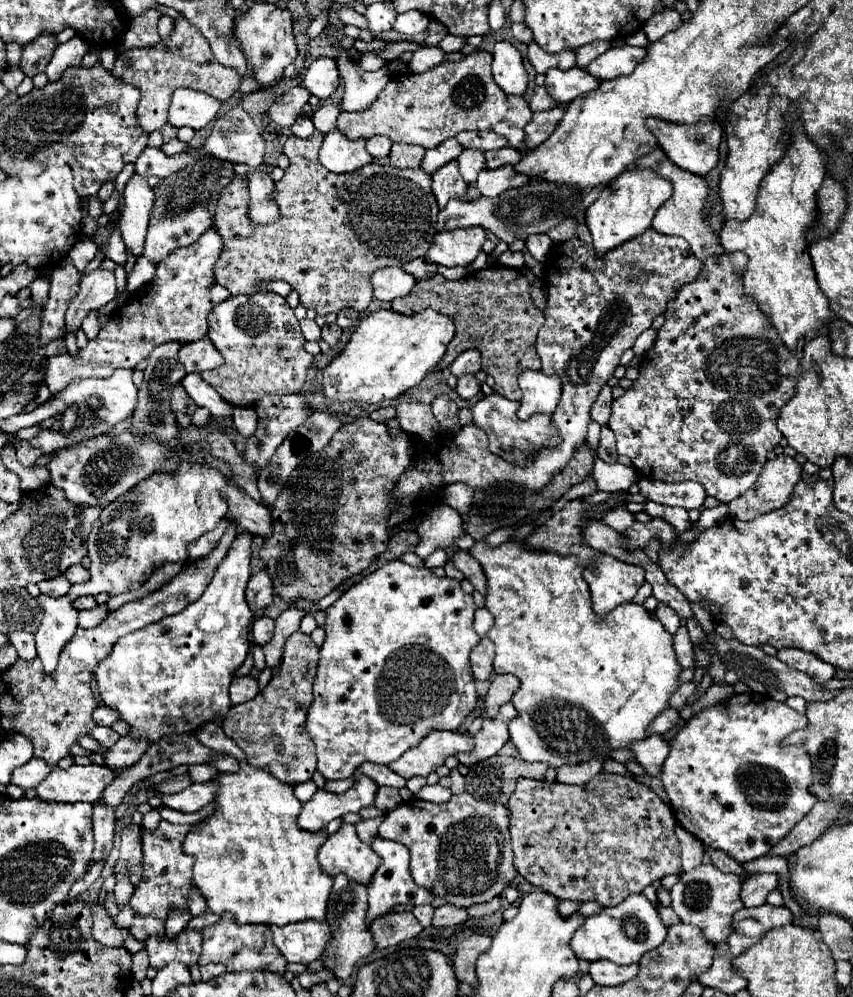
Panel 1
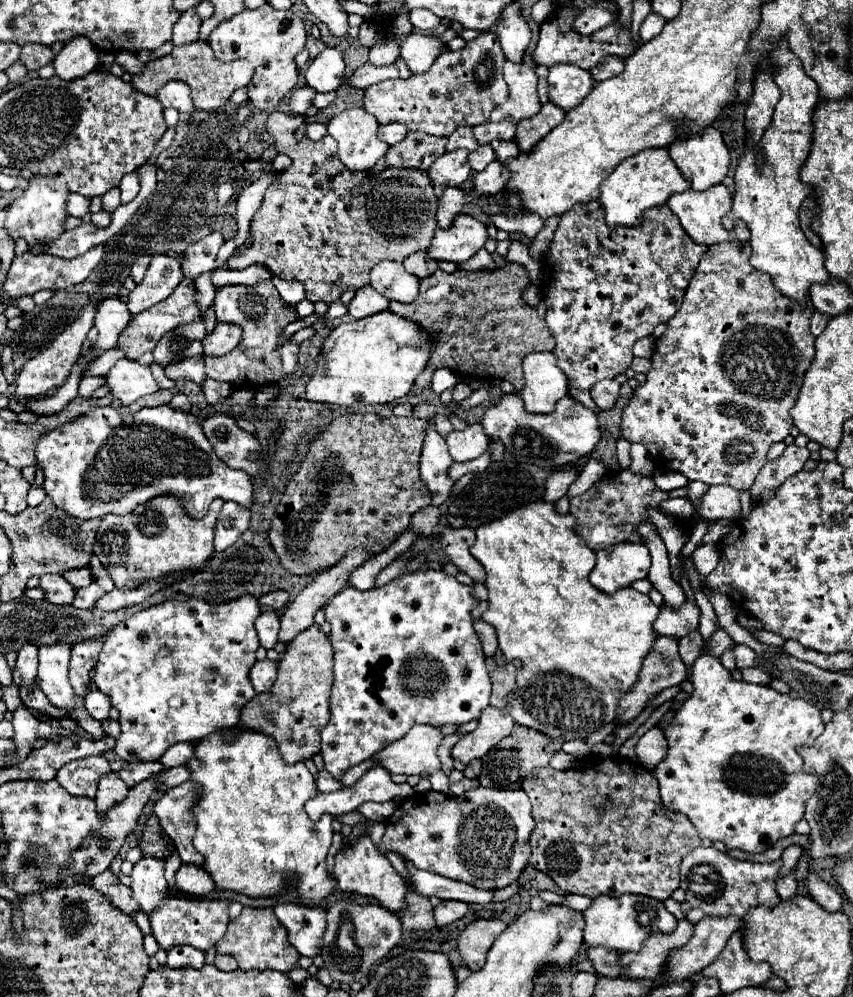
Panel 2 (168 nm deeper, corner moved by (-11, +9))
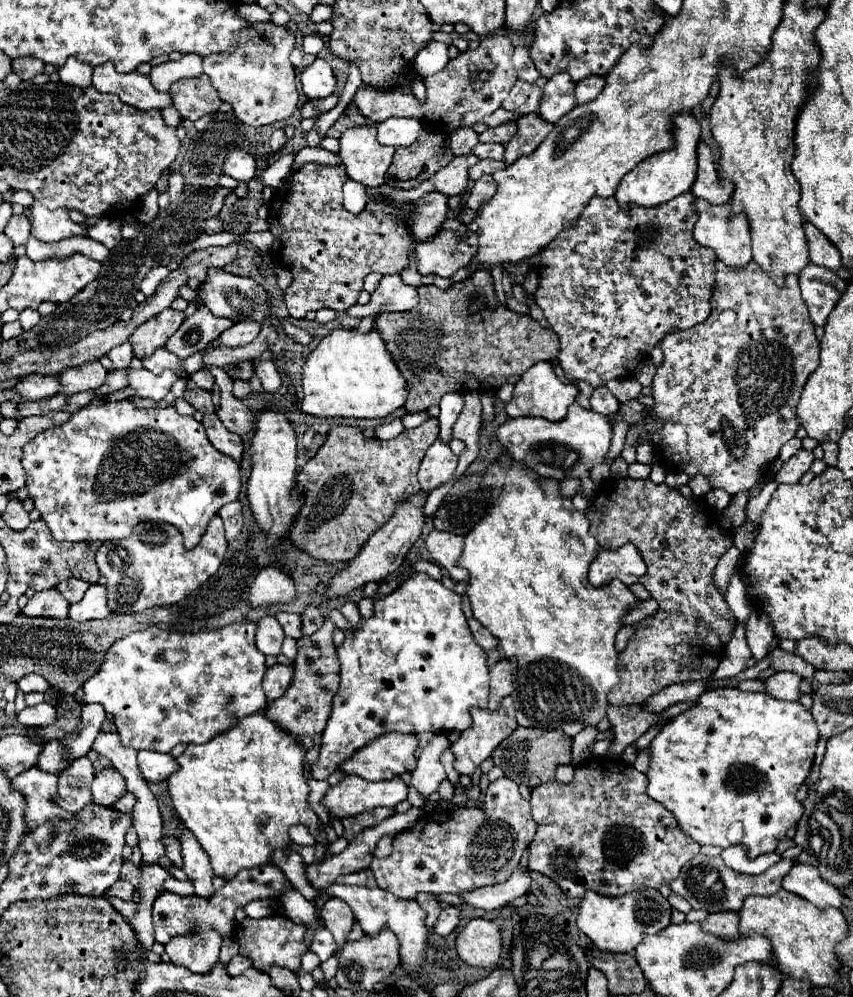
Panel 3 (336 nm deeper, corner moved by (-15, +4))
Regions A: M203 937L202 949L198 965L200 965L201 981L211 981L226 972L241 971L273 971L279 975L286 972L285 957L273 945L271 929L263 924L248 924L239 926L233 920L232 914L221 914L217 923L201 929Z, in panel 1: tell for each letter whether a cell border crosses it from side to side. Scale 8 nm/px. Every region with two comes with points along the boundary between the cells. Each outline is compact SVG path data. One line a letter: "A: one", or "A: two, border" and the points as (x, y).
A: two, border (201, 966), (209, 963), (220, 963), (227, 971)

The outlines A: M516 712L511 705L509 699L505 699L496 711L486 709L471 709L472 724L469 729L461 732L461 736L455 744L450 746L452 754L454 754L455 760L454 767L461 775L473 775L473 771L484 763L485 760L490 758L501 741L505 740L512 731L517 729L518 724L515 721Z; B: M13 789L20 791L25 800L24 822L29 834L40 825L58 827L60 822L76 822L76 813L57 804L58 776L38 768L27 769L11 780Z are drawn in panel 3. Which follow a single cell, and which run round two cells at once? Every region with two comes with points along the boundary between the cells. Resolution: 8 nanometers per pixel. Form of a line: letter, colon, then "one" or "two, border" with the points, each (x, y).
A: one
B: one

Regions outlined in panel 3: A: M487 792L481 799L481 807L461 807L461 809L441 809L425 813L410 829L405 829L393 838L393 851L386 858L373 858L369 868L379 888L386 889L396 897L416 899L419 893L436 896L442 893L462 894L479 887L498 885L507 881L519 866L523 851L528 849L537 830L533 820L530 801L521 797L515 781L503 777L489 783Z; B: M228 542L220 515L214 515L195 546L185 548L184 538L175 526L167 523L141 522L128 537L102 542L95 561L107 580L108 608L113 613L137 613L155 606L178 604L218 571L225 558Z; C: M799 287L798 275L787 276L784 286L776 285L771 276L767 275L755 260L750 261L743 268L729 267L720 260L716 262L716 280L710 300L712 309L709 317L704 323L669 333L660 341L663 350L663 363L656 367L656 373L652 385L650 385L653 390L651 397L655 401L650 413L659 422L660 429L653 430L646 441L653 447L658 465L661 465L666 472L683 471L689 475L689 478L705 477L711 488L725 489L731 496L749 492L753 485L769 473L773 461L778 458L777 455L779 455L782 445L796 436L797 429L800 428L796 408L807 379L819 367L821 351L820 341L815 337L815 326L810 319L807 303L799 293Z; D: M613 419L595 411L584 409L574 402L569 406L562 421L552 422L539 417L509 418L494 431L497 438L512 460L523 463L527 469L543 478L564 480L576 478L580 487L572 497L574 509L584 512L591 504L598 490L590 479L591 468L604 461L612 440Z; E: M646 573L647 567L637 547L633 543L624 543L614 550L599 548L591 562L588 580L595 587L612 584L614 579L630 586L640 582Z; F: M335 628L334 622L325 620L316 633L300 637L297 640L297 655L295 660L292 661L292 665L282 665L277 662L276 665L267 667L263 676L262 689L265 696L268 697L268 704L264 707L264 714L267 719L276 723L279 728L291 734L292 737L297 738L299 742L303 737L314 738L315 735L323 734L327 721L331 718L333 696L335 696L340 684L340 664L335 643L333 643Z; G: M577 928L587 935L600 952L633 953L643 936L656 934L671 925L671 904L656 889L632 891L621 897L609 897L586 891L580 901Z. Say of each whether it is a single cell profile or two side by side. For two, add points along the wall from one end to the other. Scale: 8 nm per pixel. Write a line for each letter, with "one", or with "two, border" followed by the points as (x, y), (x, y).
A: one
B: one
C: one
D: one
E: one
F: two, border (292, 665), (291, 679), (284, 692), (268, 702)
G: one

